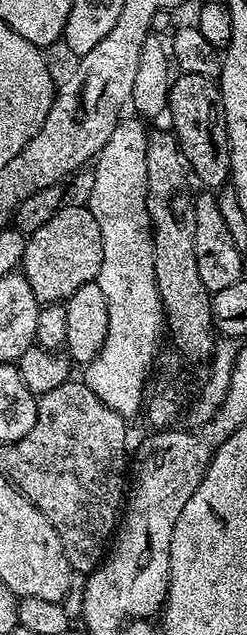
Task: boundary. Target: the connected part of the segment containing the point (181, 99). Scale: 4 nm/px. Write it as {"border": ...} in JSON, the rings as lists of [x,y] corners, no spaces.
{"border":[[[181,72],[169,88],[167,116],[168,119],[173,119],[171,131],[177,138],[177,145],[180,146],[196,183],[206,184],[209,187],[206,189],[209,190],[220,189],[231,176],[229,135],[220,87],[208,76]]]}

